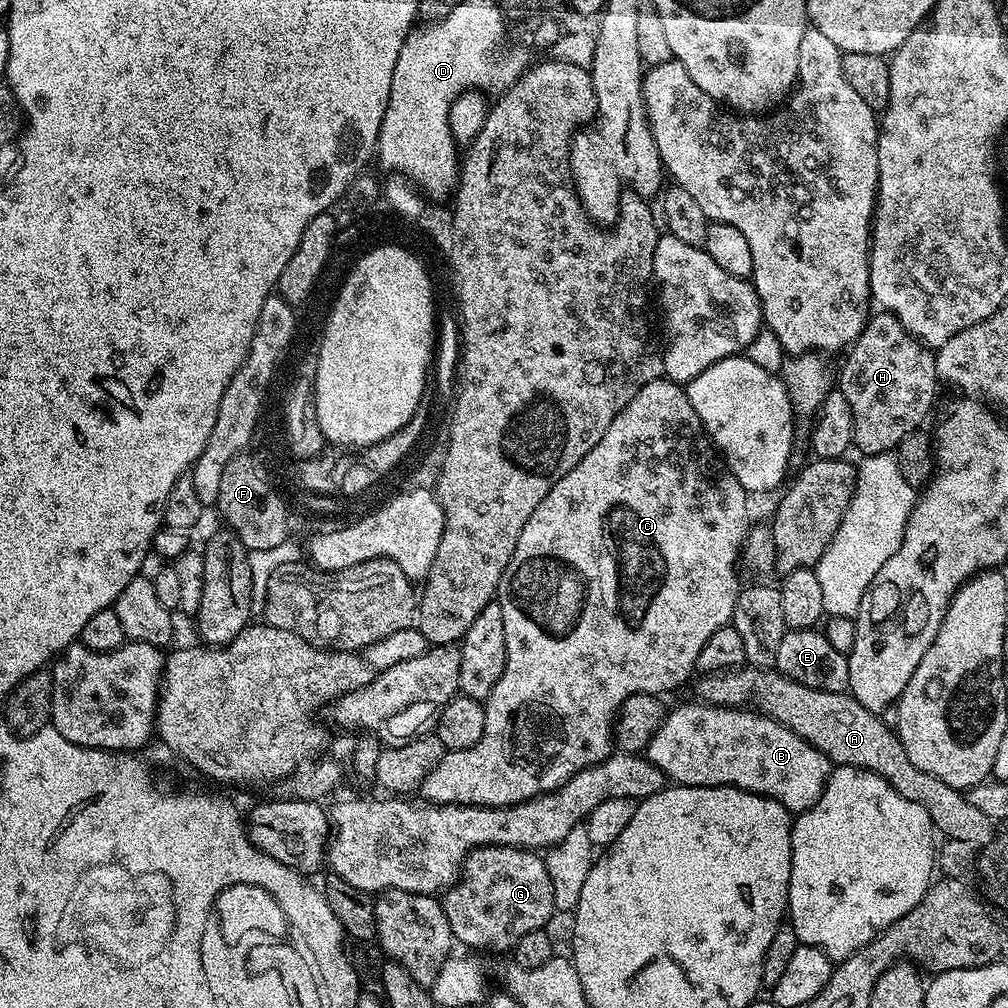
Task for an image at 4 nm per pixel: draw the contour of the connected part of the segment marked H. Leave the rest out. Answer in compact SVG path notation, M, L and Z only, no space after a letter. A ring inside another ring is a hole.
M877 311L869 315L868 325L847 349L844 358L838 391L846 394L846 402L850 402L850 414L854 414L852 443L855 451L860 451L864 456L892 452L902 442L902 438L906 438L906 434L917 431L923 425L920 423L927 418L928 411L936 400L938 377L935 351L915 340L891 312Z

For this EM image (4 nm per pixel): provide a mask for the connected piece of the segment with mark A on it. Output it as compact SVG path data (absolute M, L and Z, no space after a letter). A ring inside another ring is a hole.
M741 666L727 672L709 672L695 681L697 701L717 704L723 708L747 708L771 716L782 726L794 730L810 746L822 750L833 765L845 768L864 768L882 777L902 798L918 802L926 814L930 814L933 829L941 837L961 842L969 840L977 845L992 834L988 820L971 804L961 800L960 789L952 788L942 778L918 770L896 735L893 725L884 721L883 715L866 710L848 692L814 690L794 682L775 668ZM700 679L700 681L698 681Z

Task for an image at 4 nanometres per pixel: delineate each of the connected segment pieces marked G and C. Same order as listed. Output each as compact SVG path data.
M475 848L464 857L460 875L456 883L443 893L442 903L450 930L459 943L461 940L468 948L493 948L504 953L515 946L522 934L544 928L547 920L557 911L545 857L527 848Z
M667 378L646 382L646 386L642 386L642 390L638 390L638 394L634 394L634 398L630 398L630 402L618 414L618 418L614 418L614 422L610 422L610 430L606 430L606 434L602 434L602 438L598 438L594 450L590 450L590 454L586 454L586 458L582 458L582 462L578 462L578 466L574 466L574 470L570 470L570 474L563 476L554 485L550 494L546 494L546 498L542 498L542 502L538 502L538 510L534 510L534 514L530 514L526 526L522 526L522 534L518 537L518 546L514 546L514 558L510 558L496 591L496 600L502 610L502 626L506 626L506 670L502 670L502 678L498 678L498 686L494 686L494 690L490 690L487 700L483 701L486 724L482 726L482 736L478 738L478 742L474 742L474 746L470 746L466 750L445 751L443 758L434 766L434 770L430 770L430 774L426 774L426 778L420 783L419 795L424 795L421 797L430 804L480 804L483 808L505 808L511 804L525 804L527 800L533 800L534 797L542 795L543 792L553 792L555 788L562 787L576 772L586 770L612 755L614 751L614 725L626 698L630 698L634 694L646 694L647 696L665 694L664 692L672 692L675 688L682 687L688 679L691 681L696 672L698 653L702 650L702 646L706 646L710 634L714 634L714 630L730 623L734 614L736 598L742 591L742 584L736 581L736 560L738 564L742 556L744 537L747 536L750 527L748 500L750 500L749 493L745 492L744 487L738 482L738 478L734 478L734 474L728 469L727 464L718 455L712 441L709 440L704 427L700 425L698 414L694 414L694 406L690 406L687 391L681 385Z

